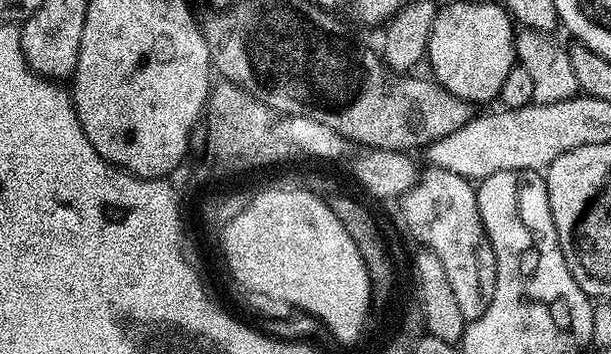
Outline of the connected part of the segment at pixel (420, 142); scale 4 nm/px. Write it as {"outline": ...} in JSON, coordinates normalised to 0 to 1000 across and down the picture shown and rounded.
{"outline":[[[615,144],[599,155],[599,195],[602,223],[596,291],[592,302],[579,302],[573,331],[566,331],[566,353],[556,353],[555,376],[578,407],[583,401],[592,415],[668,432],[674,418],[691,421],[704,401],[750,370],[776,328],[771,288],[740,268],[709,220],[643,206]]]}

